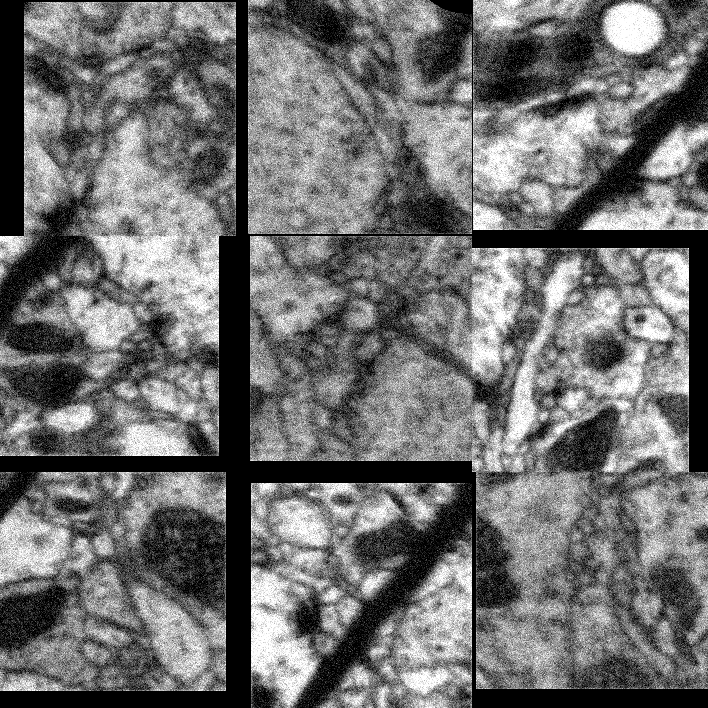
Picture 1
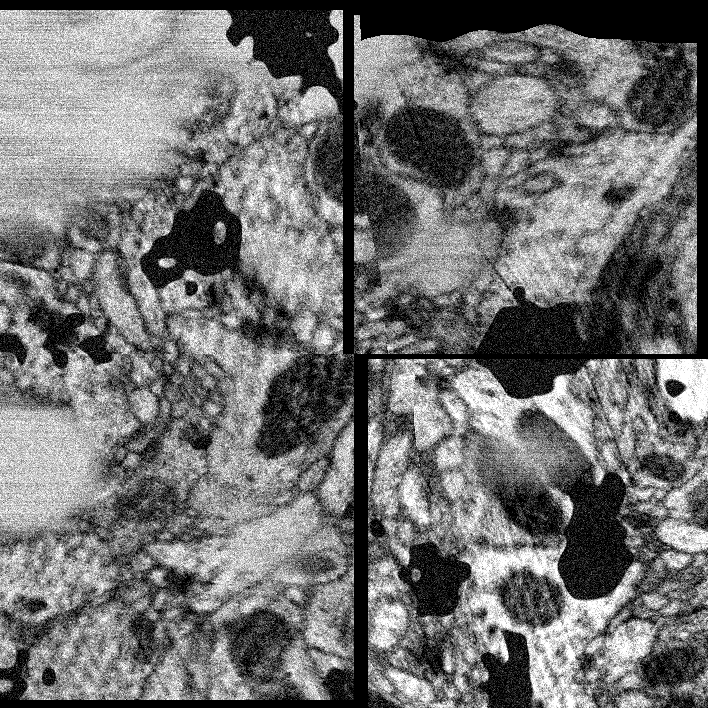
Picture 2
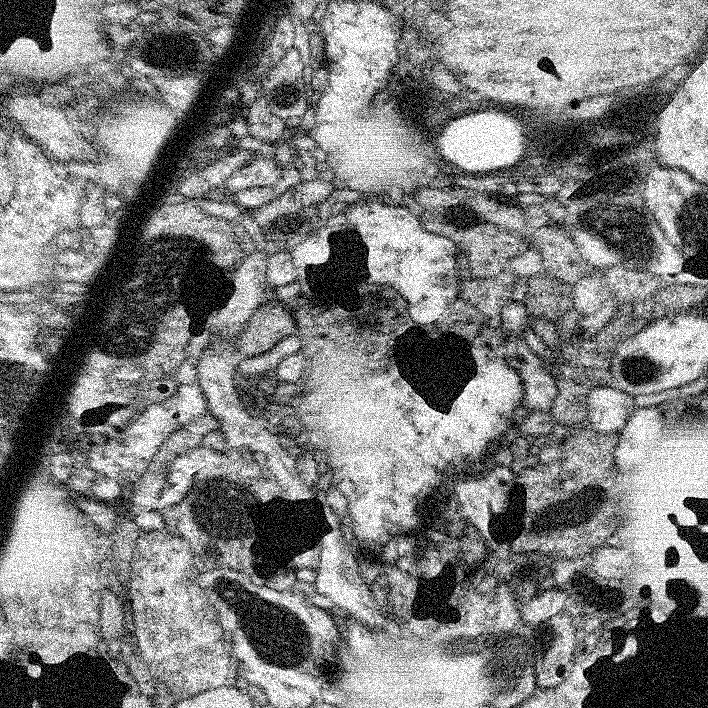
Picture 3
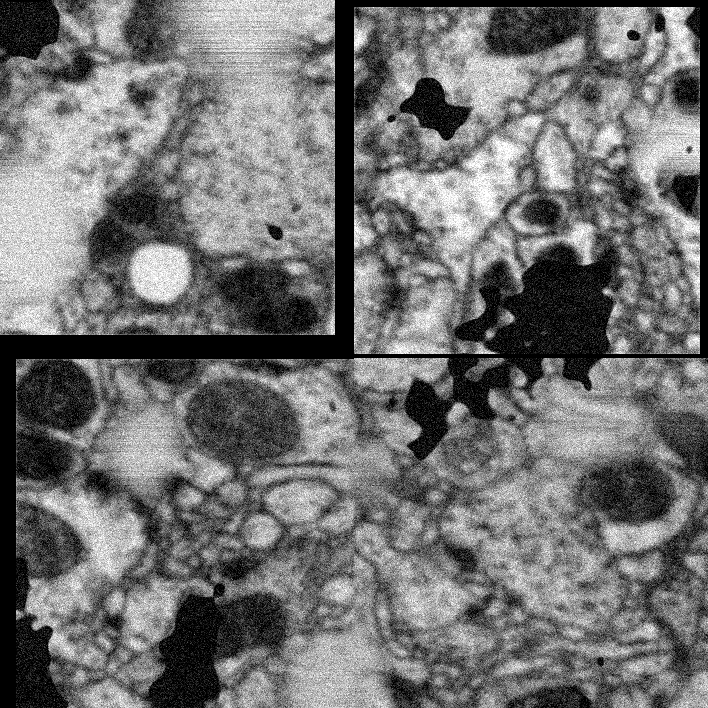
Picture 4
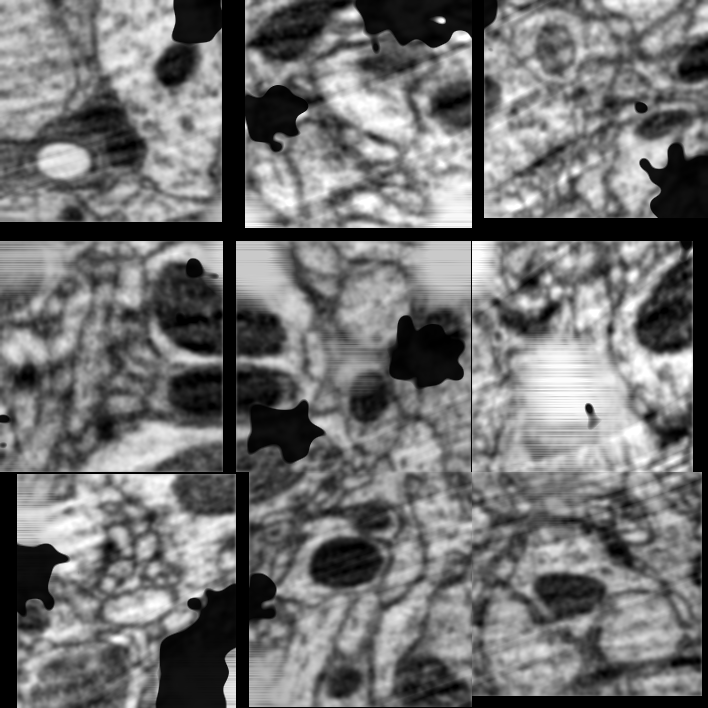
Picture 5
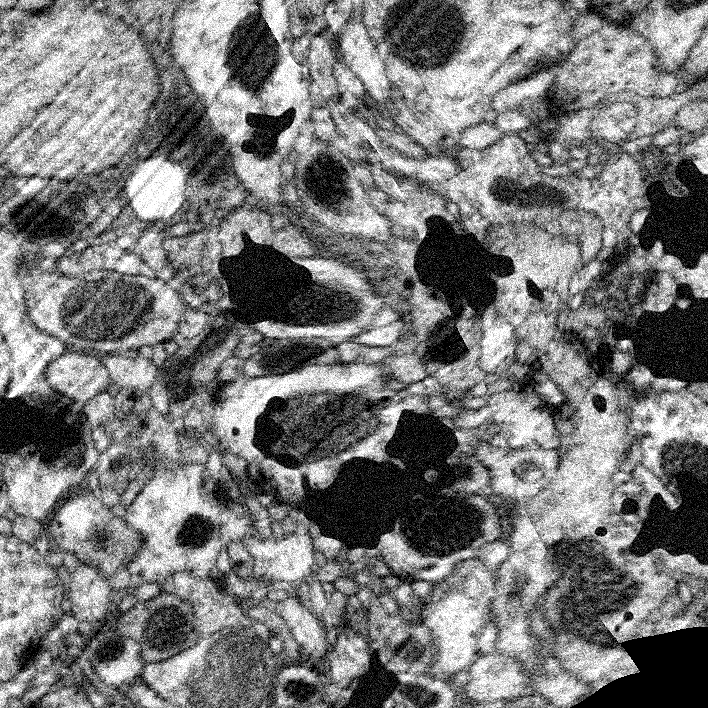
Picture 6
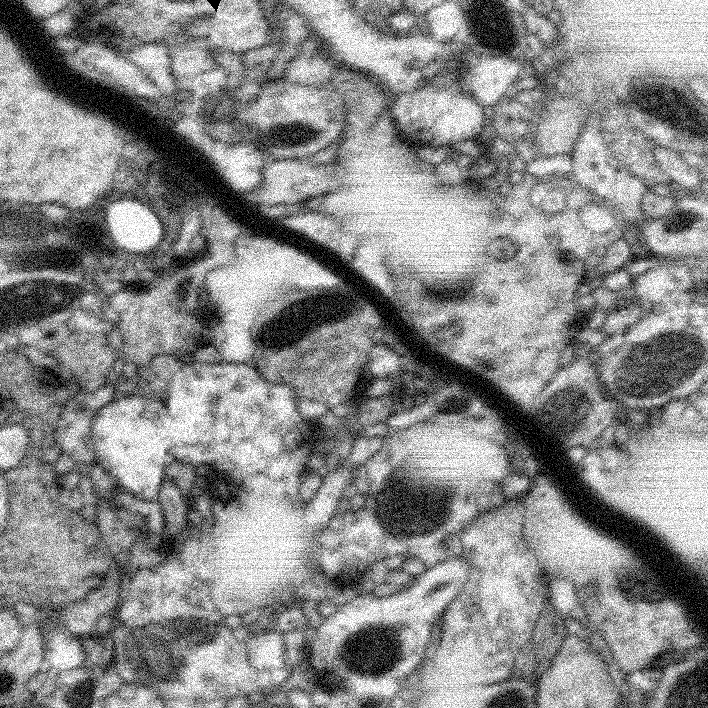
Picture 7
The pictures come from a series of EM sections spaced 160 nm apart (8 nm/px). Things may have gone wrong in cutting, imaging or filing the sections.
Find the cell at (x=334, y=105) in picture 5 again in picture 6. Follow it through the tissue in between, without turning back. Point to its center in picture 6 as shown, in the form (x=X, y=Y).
(x=358, y=51)

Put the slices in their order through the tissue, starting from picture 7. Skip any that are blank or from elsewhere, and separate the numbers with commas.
7, 3, 1, 2, 4, 5, 6

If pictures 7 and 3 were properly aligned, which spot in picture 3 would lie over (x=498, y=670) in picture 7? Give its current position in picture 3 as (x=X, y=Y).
(x=183, y=677)

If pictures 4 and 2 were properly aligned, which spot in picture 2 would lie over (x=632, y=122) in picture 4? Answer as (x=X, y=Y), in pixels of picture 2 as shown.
(x=446, y=513)

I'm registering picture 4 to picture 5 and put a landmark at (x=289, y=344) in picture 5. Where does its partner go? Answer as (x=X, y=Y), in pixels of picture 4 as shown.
(x=682, y=56)

